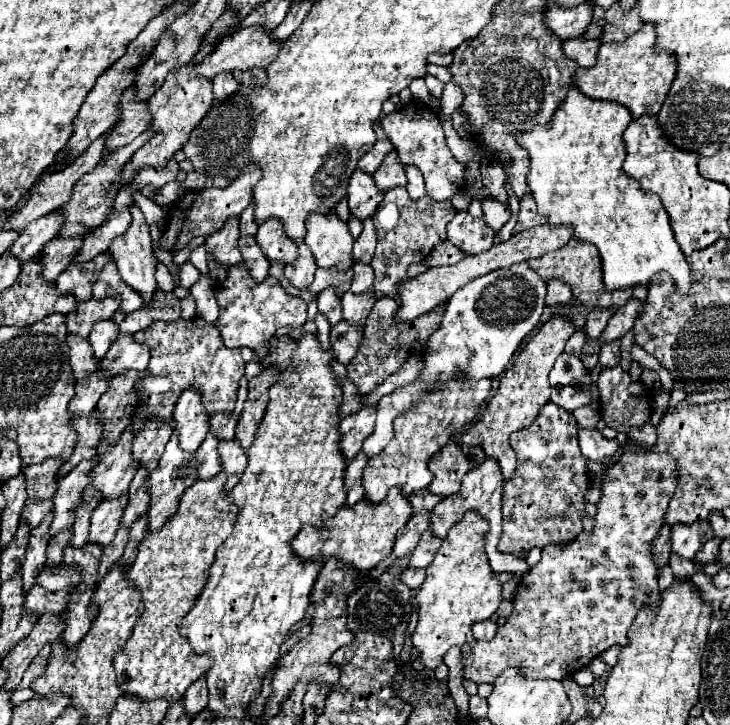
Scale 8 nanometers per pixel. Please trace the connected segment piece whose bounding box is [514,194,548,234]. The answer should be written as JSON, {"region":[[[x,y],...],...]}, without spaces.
{"region":[[[528,194],[520,200],[520,214],[518,214],[518,222],[514,226],[514,234],[530,230],[530,228],[546,224],[546,222],[548,220],[536,212],[536,202],[532,202],[532,196]]]}

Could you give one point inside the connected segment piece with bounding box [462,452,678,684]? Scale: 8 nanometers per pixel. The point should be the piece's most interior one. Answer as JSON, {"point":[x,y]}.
{"point":[582,597]}

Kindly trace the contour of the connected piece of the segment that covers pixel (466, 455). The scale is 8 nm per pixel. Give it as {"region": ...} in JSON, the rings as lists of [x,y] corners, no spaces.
{"region":[[[450,440],[428,462],[428,468],[434,474],[434,480],[428,486],[428,492],[436,496],[448,496],[448,494],[458,492],[462,476],[468,470],[480,466],[484,458],[486,456],[480,450],[480,446],[464,446],[464,444],[456,444],[454,440]]]}

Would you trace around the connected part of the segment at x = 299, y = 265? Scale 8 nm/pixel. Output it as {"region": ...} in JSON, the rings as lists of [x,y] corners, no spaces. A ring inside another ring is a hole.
{"region":[[[296,240],[300,256],[296,262],[284,266],[284,276],[288,278],[288,282],[298,288],[298,290],[306,290],[312,284],[314,272],[316,272],[316,262],[312,258],[312,252],[308,250],[308,246],[302,240]]]}

